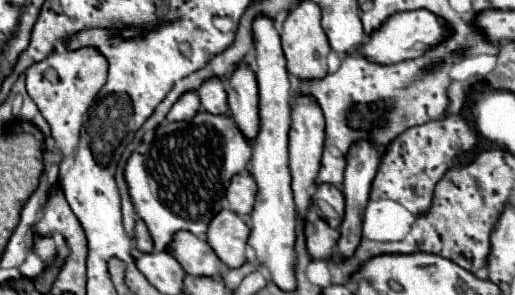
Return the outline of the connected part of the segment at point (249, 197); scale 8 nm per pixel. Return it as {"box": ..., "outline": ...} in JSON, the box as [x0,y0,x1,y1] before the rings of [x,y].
{"box":[226,172,258,216],"outline":[[[242,172],[242,174],[234,176],[232,178],[232,184],[230,184],[228,192],[226,192],[226,200],[230,204],[228,208],[232,212],[236,212],[238,216],[250,214],[252,208],[254,208],[256,192],[258,192],[256,180],[248,172]]]}

